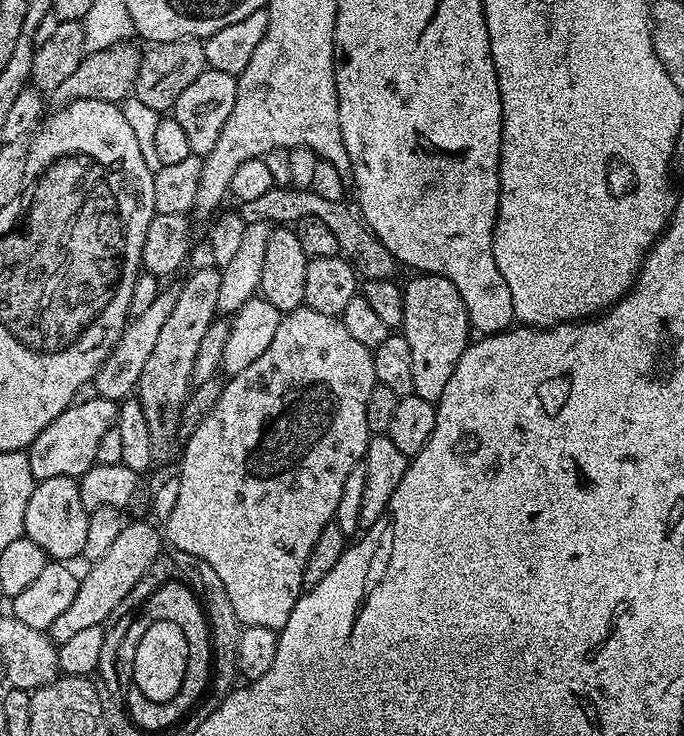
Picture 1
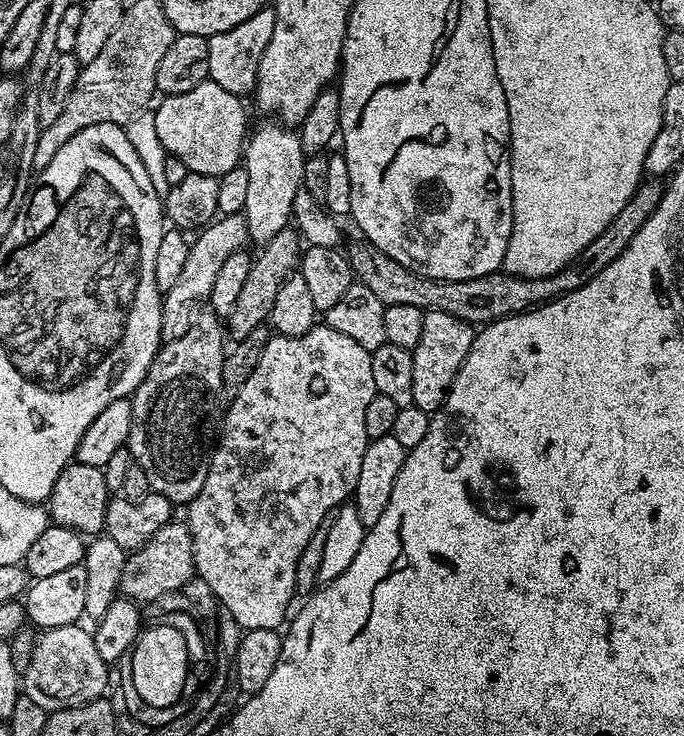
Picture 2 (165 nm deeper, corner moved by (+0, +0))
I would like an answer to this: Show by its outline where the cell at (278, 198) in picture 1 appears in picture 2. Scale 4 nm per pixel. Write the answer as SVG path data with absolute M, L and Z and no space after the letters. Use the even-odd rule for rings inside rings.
M645 179L636 188L630 202L626 202L626 206L618 210L614 222L610 222L610 226L606 226L606 230L602 230L602 234L598 234L598 238L594 238L594 242L590 242L590 246L586 246L586 250L576 255L565 268L546 278L509 276L501 270L469 280L435 280L402 266L402 262L394 262L394 258L382 254L370 241L363 238L355 238L356 240L350 242L348 240L346 255L353 277L368 287L377 298L382 298L384 305L418 306L425 313L442 310L442 314L454 314L454 318L467 324L483 326L507 316L527 312L549 300L555 300L557 296L565 296L568 292L586 286L590 278L598 278L598 274L602 274L602 270L606 270L606 266L614 263L618 254L622 254L622 250L630 246L634 234L638 234L638 230L646 226L646 222L662 202L664 190L665 185L659 179Z

